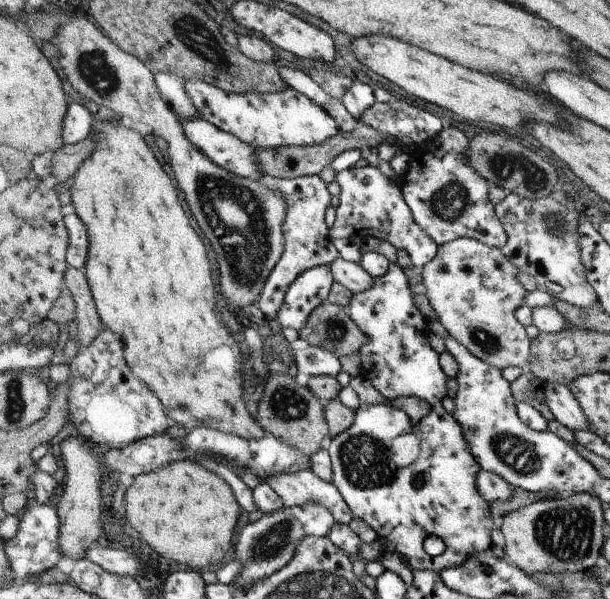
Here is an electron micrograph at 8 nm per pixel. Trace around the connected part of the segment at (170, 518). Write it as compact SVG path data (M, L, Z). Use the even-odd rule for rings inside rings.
M176 461L162 470L137 475L126 493L125 512L127 522L159 556L208 569L226 556L240 508L228 483L198 461Z

